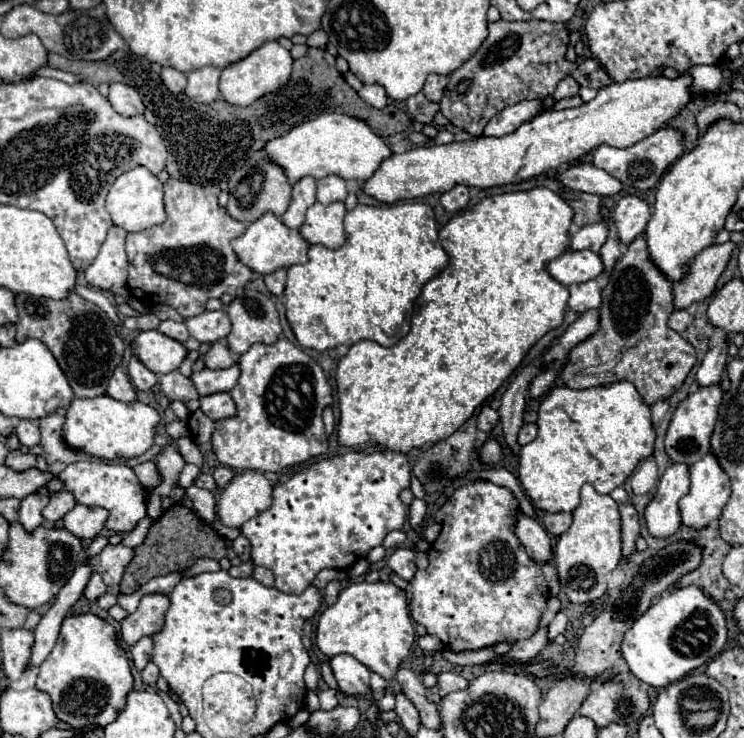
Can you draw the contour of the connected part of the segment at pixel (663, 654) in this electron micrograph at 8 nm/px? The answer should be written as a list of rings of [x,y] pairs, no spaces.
[[[700,586],[662,594],[624,634],[622,656],[630,672],[648,686],[668,686],[716,658],[728,640],[726,616]]]

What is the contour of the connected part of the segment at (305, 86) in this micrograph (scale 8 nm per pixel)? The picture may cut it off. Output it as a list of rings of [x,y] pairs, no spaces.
[[[122,48],[120,52],[114,52],[108,60],[102,62],[74,62],[66,60],[64,56],[50,54],[48,56],[50,68],[60,68],[72,74],[80,74],[80,80],[90,82],[94,86],[102,82],[124,82],[128,86],[134,86],[148,110],[154,112],[156,128],[166,142],[168,148],[168,162],[166,170],[176,180],[188,180],[194,184],[220,184],[222,180],[228,180],[236,168],[244,166],[244,156],[250,156],[254,152],[264,150],[264,144],[268,140],[274,140],[276,136],[284,136],[288,128],[294,128],[296,124],[302,124],[304,120],[312,120],[324,112],[340,112],[354,118],[364,120],[376,134],[388,138],[396,132],[402,132],[410,118],[404,110],[400,110],[394,104],[388,104],[382,110],[376,110],[368,106],[354,88],[348,86],[344,76],[336,70],[336,58],[328,50],[310,48],[306,56],[294,60],[294,72],[286,86],[282,86],[274,94],[266,94],[260,100],[252,102],[250,106],[234,106],[226,100],[214,100],[210,104],[198,104],[190,100],[184,92],[172,94],[162,84],[160,76],[154,74],[150,68],[150,62],[132,54],[130,50]]]

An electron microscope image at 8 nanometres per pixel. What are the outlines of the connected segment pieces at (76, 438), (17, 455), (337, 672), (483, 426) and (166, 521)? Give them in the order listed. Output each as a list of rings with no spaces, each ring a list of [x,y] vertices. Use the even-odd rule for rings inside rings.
[[[108,394],[96,398],[74,398],[64,422],[64,440],[70,448],[104,460],[128,460],[144,454],[154,444],[154,432],[160,424],[160,414],[142,402],[120,402]]]
[[[10,450],[10,454],[6,456],[6,466],[10,466],[12,470],[28,470],[36,466],[36,456],[30,452],[22,452],[22,450]]]
[[[338,654],[330,660],[336,682],[344,694],[366,694],[370,690],[370,670],[350,654]]]
[[[482,406],[480,414],[476,418],[476,426],[478,426],[478,430],[482,430],[482,432],[488,434],[498,424],[498,420],[500,420],[500,416],[498,416],[496,410],[492,410],[490,406]]]
[[[172,504],[150,528],[146,540],[136,546],[136,556],[126,568],[126,574],[120,584],[120,592],[132,594],[136,592],[142,584],[146,584],[150,578],[168,574],[168,572],[184,572],[188,570],[198,558],[216,558],[220,560],[226,556],[226,542],[222,536],[218,536],[208,522],[196,516],[194,510],[182,506],[182,504]]]

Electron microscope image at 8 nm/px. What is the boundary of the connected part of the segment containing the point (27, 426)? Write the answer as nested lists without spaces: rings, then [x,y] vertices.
[[[18,420],[16,422],[16,434],[18,434],[20,442],[28,448],[40,444],[40,430],[38,430],[36,422],[32,422],[32,420]]]

